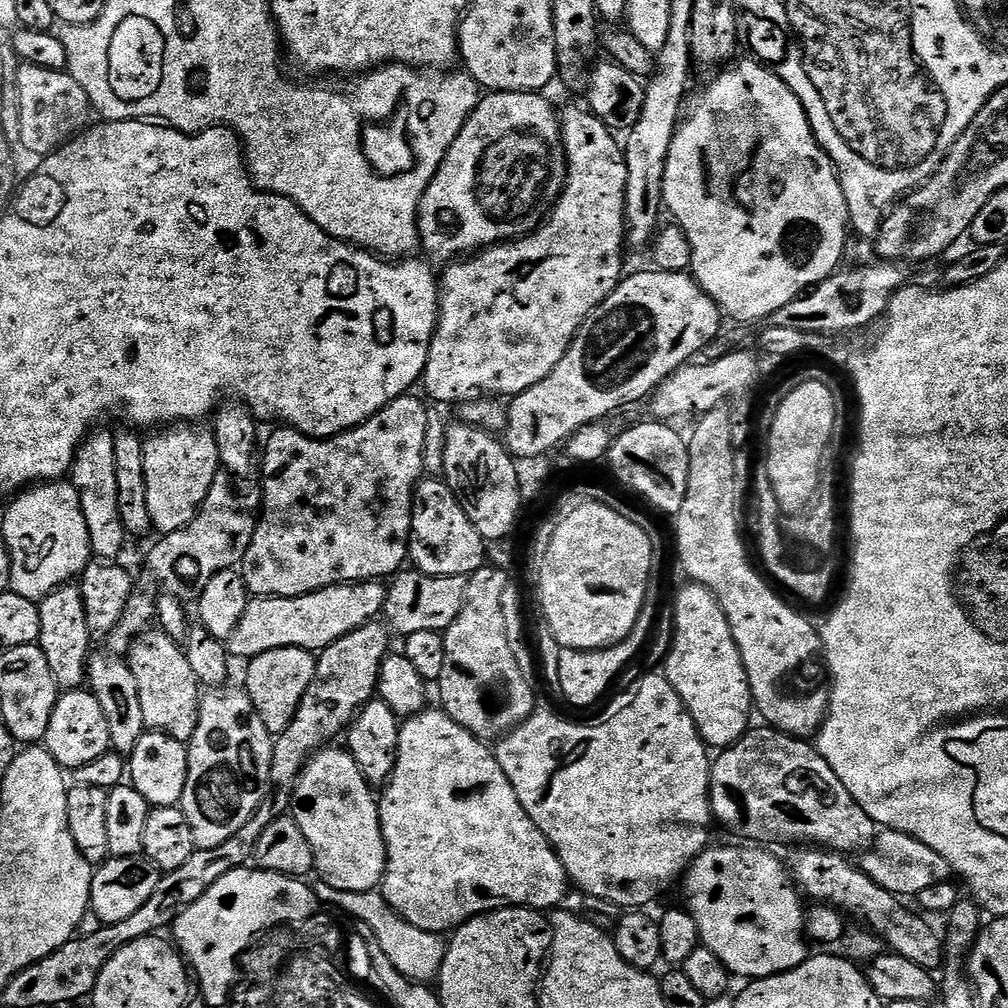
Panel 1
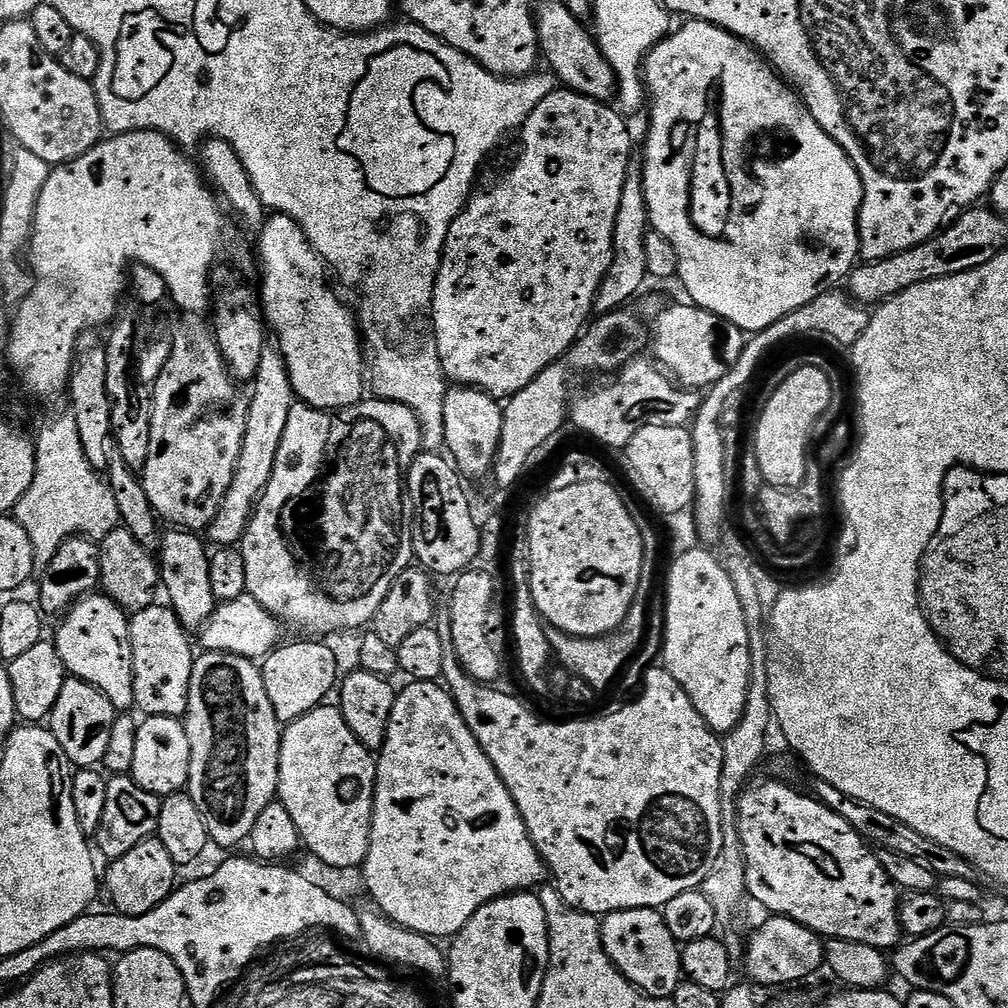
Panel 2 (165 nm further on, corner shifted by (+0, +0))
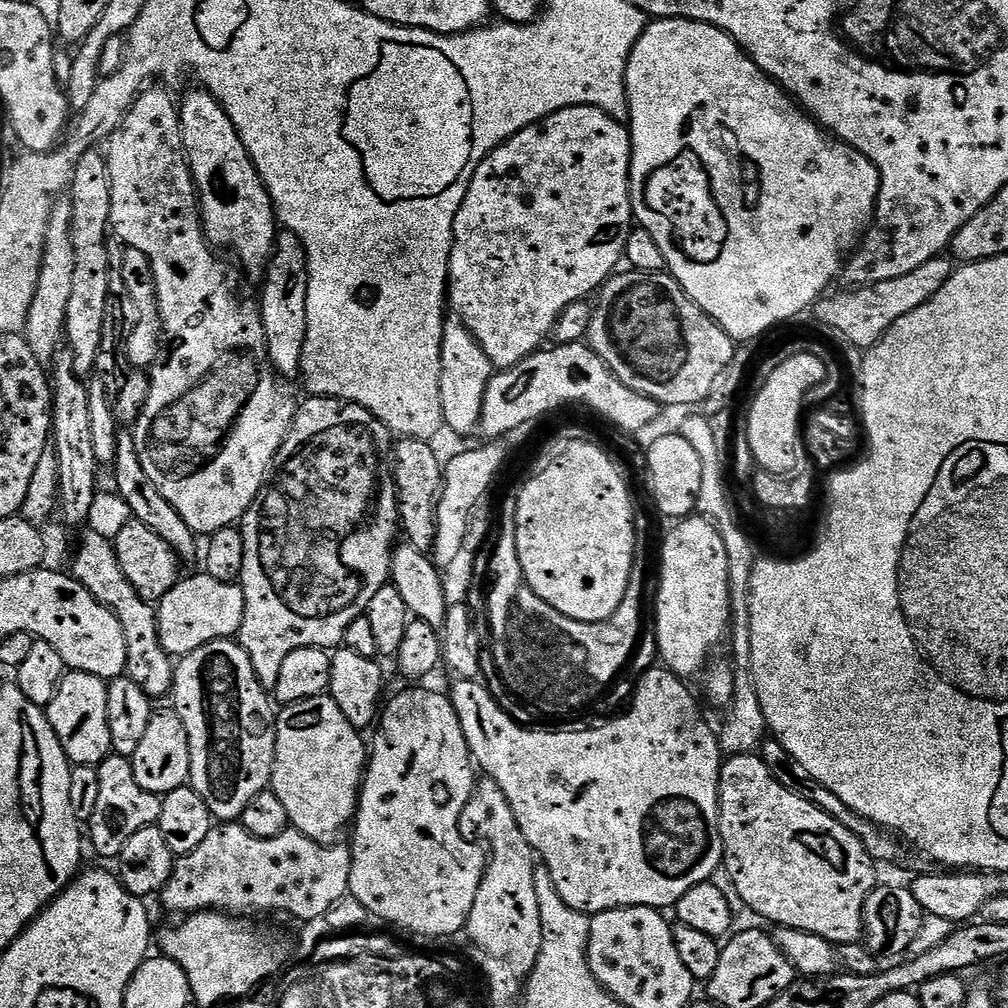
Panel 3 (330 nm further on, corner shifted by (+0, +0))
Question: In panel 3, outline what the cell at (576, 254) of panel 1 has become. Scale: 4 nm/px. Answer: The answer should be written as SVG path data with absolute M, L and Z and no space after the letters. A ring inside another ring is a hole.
M570 106L558 110L554 114L550 114L546 118L542 118L536 124L532 124L526 130L522 130L518 134L514 134L502 146L495 148L487 158L478 166L478 170L474 174L474 178L470 182L470 186L466 190L466 198L462 202L462 206L458 210L458 214L454 218L454 230L452 231L452 257L448 263L448 295L447 299L450 301L450 308L455 315L460 317L460 321L466 325L468 329L474 334L477 342L486 350L486 354L490 358L493 369L499 370L502 368L513 368L518 362L522 362L527 356L534 352L539 352L549 343L550 337L555 333L556 323L558 318L566 310L566 306L570 306L579 300L588 300L589 297L597 290L604 287L608 279L621 267L622 261L625 259L624 247L628 241L628 235L632 233L634 227L634 217L632 215L632 188L628 185L630 178L630 166L632 165L632 133L621 121L615 120L610 114L606 114L601 108L594 106Z

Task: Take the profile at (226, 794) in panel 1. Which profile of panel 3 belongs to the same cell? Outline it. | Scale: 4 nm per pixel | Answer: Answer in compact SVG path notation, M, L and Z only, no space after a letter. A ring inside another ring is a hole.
M229 638L210 642L183 657L176 664L176 677L172 683L170 700L176 703L173 704L174 711L178 714L178 718L182 718L182 722L186 726L186 738L190 746L190 787L204 799L206 806L212 811L212 815L217 821L239 821L240 815L246 810L246 806L250 806L250 798L254 798L259 792L265 791L269 787L272 767L274 766L274 754L276 753L276 717L278 715L277 709L275 707L272 709L273 697L258 682L258 678L254 674L254 666L250 666L250 658L246 654L246 650L240 647L235 639Z

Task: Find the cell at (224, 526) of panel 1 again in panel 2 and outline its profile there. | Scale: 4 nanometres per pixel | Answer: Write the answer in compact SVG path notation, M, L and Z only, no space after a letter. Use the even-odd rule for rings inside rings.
M272 346L265 347L262 362L258 362L256 378L251 381L250 388L246 438L242 438L242 450L234 478L230 482L230 490L226 490L226 498L218 514L206 530L207 539L212 539L216 546L236 546L243 541L244 531L248 529L252 513L256 511L256 501L270 482L270 474L274 474L274 458L278 458L278 446L282 446L282 434L286 431L292 405L297 403L284 356Z

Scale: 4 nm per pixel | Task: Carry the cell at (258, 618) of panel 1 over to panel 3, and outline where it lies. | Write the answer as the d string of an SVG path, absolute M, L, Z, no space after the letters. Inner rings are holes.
M207 574L185 575L158 602L160 641L173 658L183 658L215 640L235 637L244 617L244 595L239 583L218 582Z

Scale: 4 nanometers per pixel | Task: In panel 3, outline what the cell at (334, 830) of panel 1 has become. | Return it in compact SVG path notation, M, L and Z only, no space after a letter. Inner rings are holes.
M331 695L283 705L276 717L276 753L270 790L286 806L289 825L325 846L353 823L360 802L369 749L358 729L346 722Z

